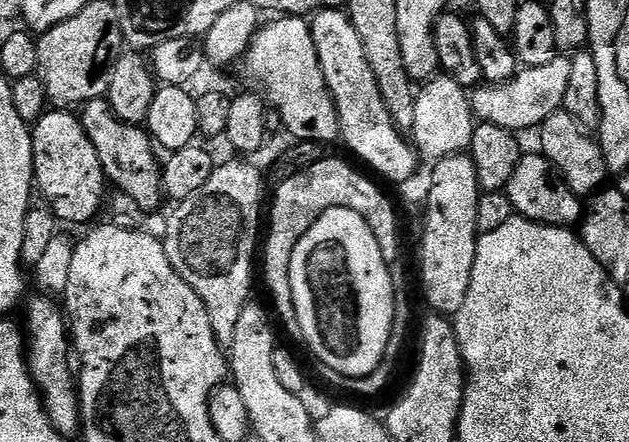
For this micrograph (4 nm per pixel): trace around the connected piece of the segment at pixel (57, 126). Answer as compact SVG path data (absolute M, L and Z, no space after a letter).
M49 109L31 127L35 187L62 224L87 222L100 207L101 198L105 195L105 187L107 188L105 170L101 167L99 153L95 145L91 145L80 118L73 114L74 112L69 109Z

